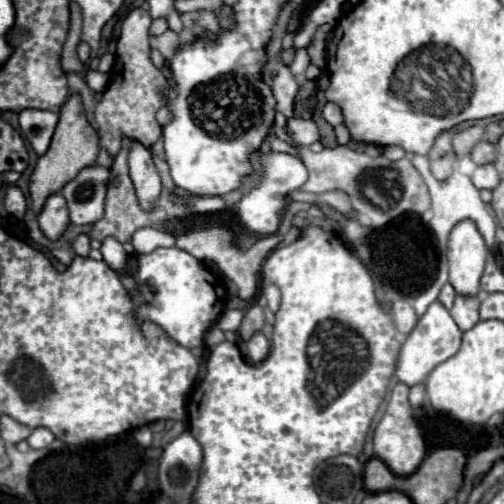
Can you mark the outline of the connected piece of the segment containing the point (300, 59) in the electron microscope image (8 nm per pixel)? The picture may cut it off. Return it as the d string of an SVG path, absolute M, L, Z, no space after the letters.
M300 49L300 51L296 51L296 57L294 57L292 65L290 65L290 73L292 73L298 81L304 81L304 73L306 73L308 65L310 65L310 57L308 57L306 49Z

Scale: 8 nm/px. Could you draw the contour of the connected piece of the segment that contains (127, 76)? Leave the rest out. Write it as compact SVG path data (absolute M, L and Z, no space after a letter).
M132 9L122 21L122 33L116 49L116 63L110 71L108 91L102 95L96 107L96 121L100 125L100 147L116 155L124 139L134 139L144 147L152 147L162 135L162 127L156 121L156 111L166 105L168 79L150 59L150 35L148 27L152 17L144 9Z

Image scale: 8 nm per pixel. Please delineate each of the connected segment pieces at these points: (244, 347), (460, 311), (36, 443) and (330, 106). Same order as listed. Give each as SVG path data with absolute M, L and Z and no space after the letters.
M256 333L250 341L238 341L240 345L240 351L252 361L252 363L260 363L266 359L268 351L270 351L270 341L262 335L262 333Z
M458 295L456 301L454 301L454 307L450 309L450 315L454 317L456 325L462 331L468 331L468 329L472 329L480 321L478 309L480 309L480 297Z
M34 429L26 441L32 449L42 449L54 441L54 435L50 433L50 429Z
M328 101L328 103L324 105L322 115L324 115L324 119L326 119L326 121L328 121L332 127L336 127L336 125L340 125L340 123L344 121L342 111L340 111L340 109L338 109L338 105L334 105L332 101Z

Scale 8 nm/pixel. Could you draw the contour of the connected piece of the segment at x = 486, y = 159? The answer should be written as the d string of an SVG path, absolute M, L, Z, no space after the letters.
M482 141L482 143L478 143L478 145L472 149L470 157L472 157L472 161L474 161L474 163L478 163L478 165L494 163L494 157L496 157L496 147L494 147L492 143Z

